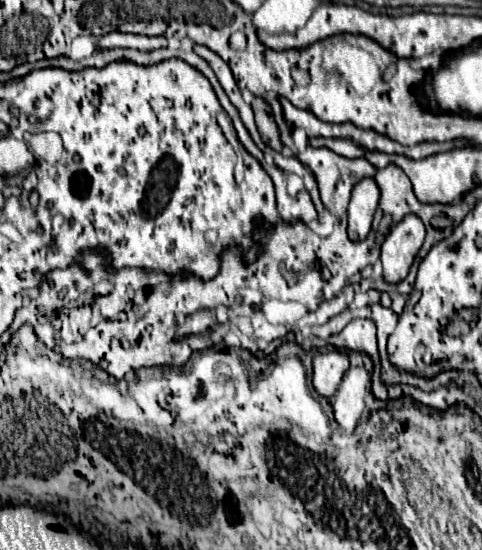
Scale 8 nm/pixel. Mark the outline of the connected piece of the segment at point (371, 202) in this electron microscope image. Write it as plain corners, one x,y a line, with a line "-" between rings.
364,178
352,188
352,198
348,206
348,238
352,242
366,240
372,228
378,202
380,188
372,178

